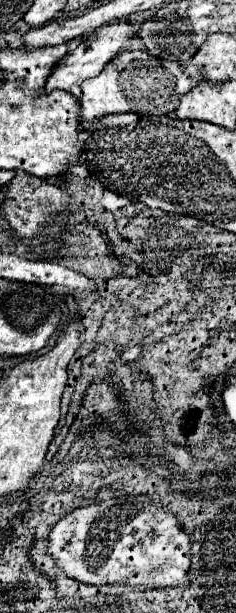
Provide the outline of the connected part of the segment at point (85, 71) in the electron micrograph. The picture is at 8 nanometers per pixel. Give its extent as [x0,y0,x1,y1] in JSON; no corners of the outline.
[45,22,137,98]

